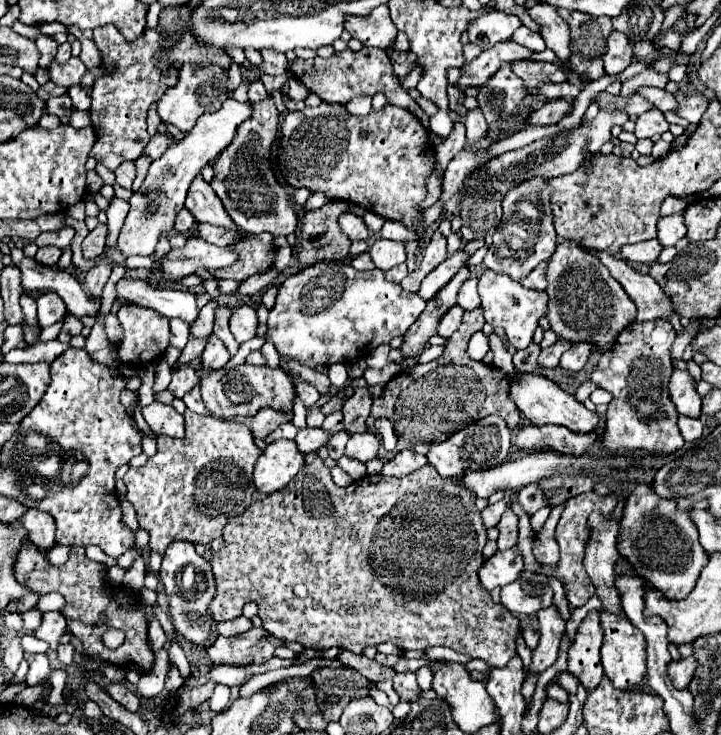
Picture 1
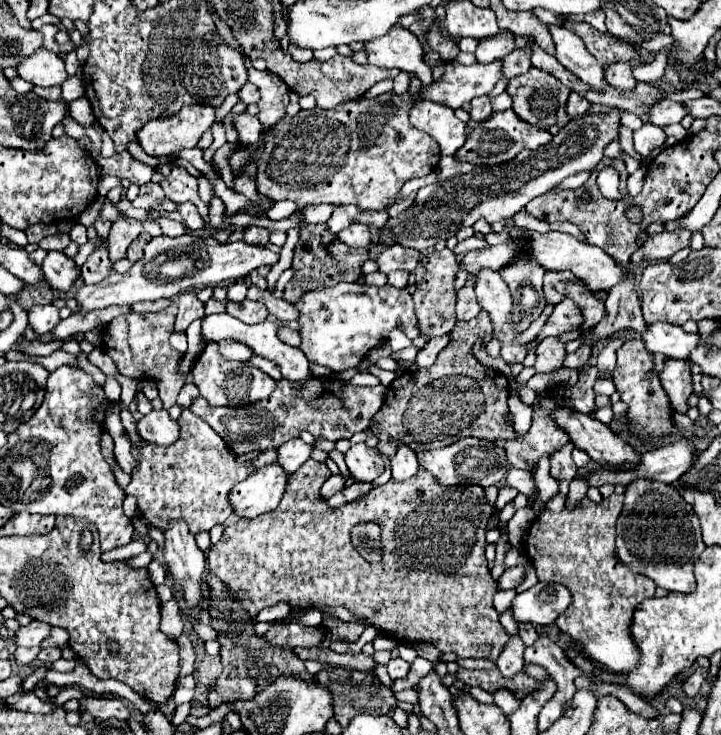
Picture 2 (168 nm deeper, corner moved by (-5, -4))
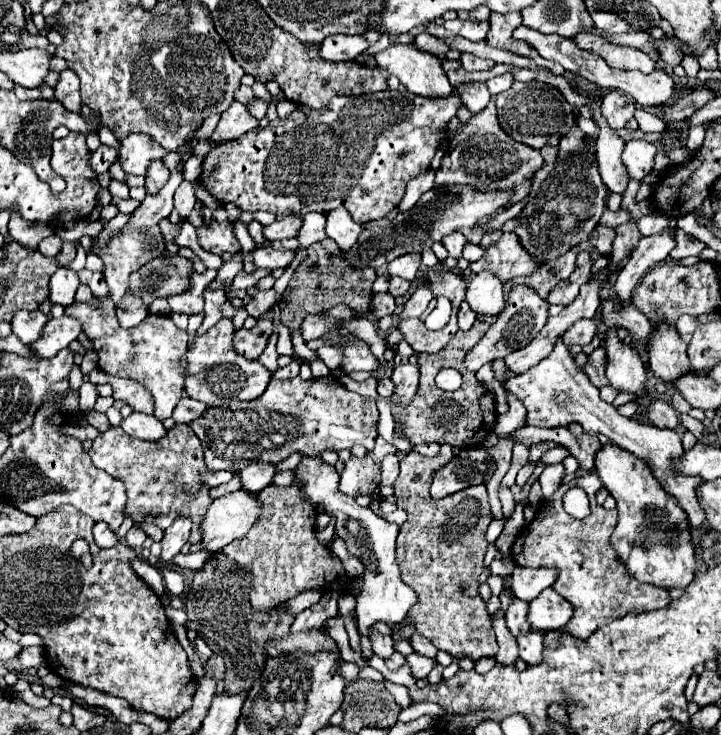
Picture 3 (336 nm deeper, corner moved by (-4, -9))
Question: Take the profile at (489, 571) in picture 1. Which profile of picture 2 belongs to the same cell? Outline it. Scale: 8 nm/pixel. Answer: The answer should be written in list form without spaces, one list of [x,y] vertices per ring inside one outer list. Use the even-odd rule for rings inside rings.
[[[518,564],[518,566],[514,566],[514,568],[504,570],[498,586],[504,588],[504,590],[506,590],[506,588],[516,588],[524,578],[526,578],[526,564]]]

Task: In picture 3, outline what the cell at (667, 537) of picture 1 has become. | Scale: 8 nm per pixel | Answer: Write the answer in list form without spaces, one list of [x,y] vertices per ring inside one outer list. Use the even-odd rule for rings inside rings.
[[[607,443],[595,453],[595,473],[617,501],[619,523],[611,535],[611,545],[629,575],[641,583],[653,583],[665,589],[687,587],[695,575],[697,557],[689,519],[681,505],[657,483],[643,459],[637,459],[615,443]]]

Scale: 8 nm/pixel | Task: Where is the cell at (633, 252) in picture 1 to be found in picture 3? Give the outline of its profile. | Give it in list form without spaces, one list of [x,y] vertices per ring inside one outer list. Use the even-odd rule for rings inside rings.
[[[675,229],[675,249],[669,253],[669,257],[673,261],[679,261],[683,257],[689,257],[689,255],[699,255],[703,251],[703,243],[697,241],[693,235],[687,235],[683,229]]]

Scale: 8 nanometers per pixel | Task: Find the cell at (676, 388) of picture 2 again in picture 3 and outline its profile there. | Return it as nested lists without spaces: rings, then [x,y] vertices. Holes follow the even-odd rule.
[[[665,323],[655,327],[647,351],[651,371],[667,385],[673,385],[681,375],[691,371],[689,357],[685,355],[687,343],[683,343],[679,333],[673,327],[667,327]]]

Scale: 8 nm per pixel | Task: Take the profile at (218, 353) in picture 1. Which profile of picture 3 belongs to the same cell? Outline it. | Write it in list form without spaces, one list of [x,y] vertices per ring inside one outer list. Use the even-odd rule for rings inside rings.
[[[259,319],[253,329],[239,329],[233,337],[233,349],[245,359],[259,359],[269,335],[273,333],[273,323],[269,319]]]

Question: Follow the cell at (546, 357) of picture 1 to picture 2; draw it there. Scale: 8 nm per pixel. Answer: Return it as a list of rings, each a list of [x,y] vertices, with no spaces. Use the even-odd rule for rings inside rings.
[[[584,344],[574,354],[566,356],[564,366],[568,366],[568,368],[586,368],[590,364],[590,358],[592,358],[592,346]]]

